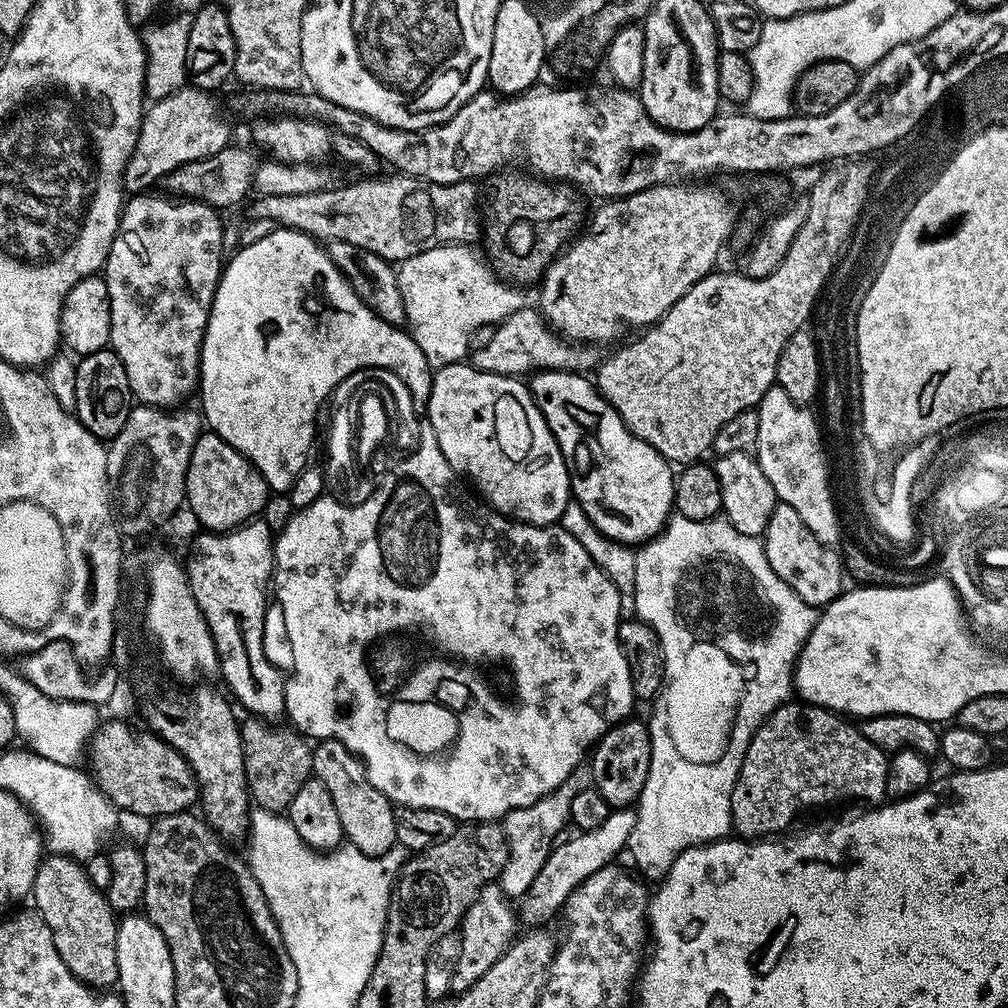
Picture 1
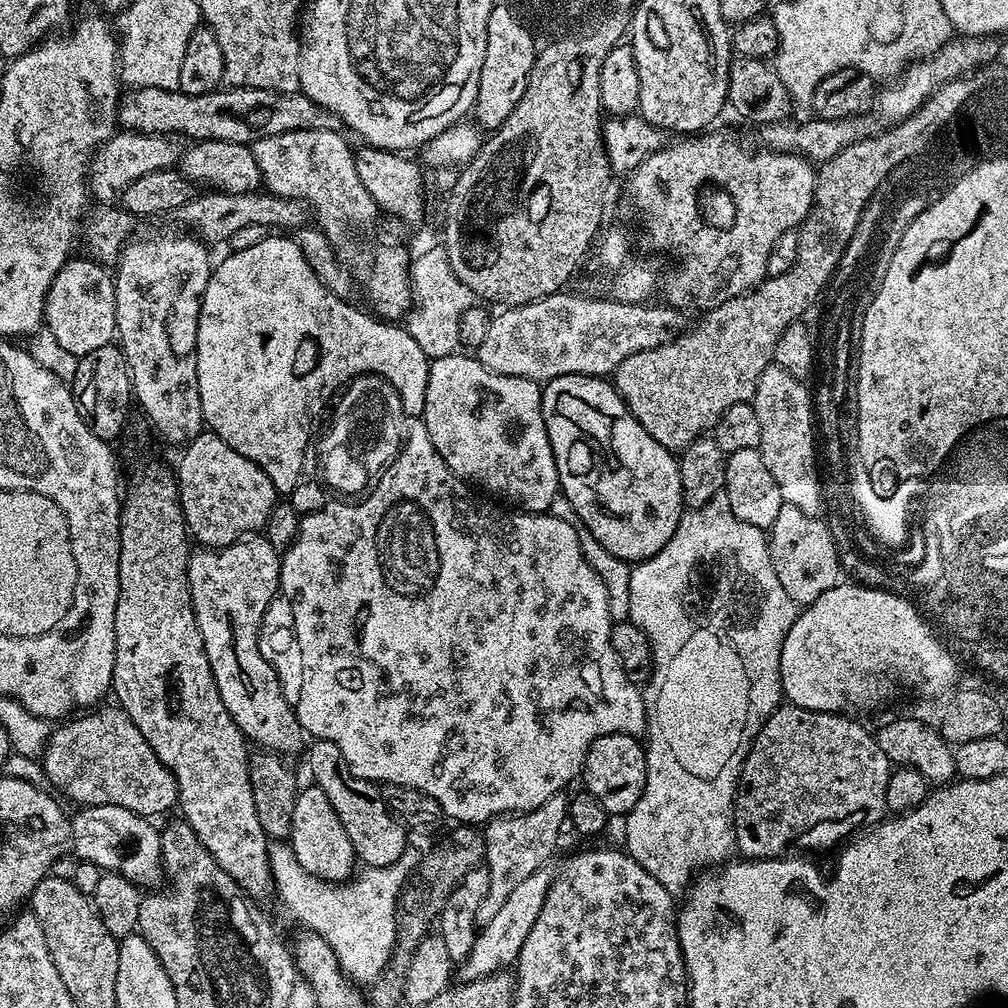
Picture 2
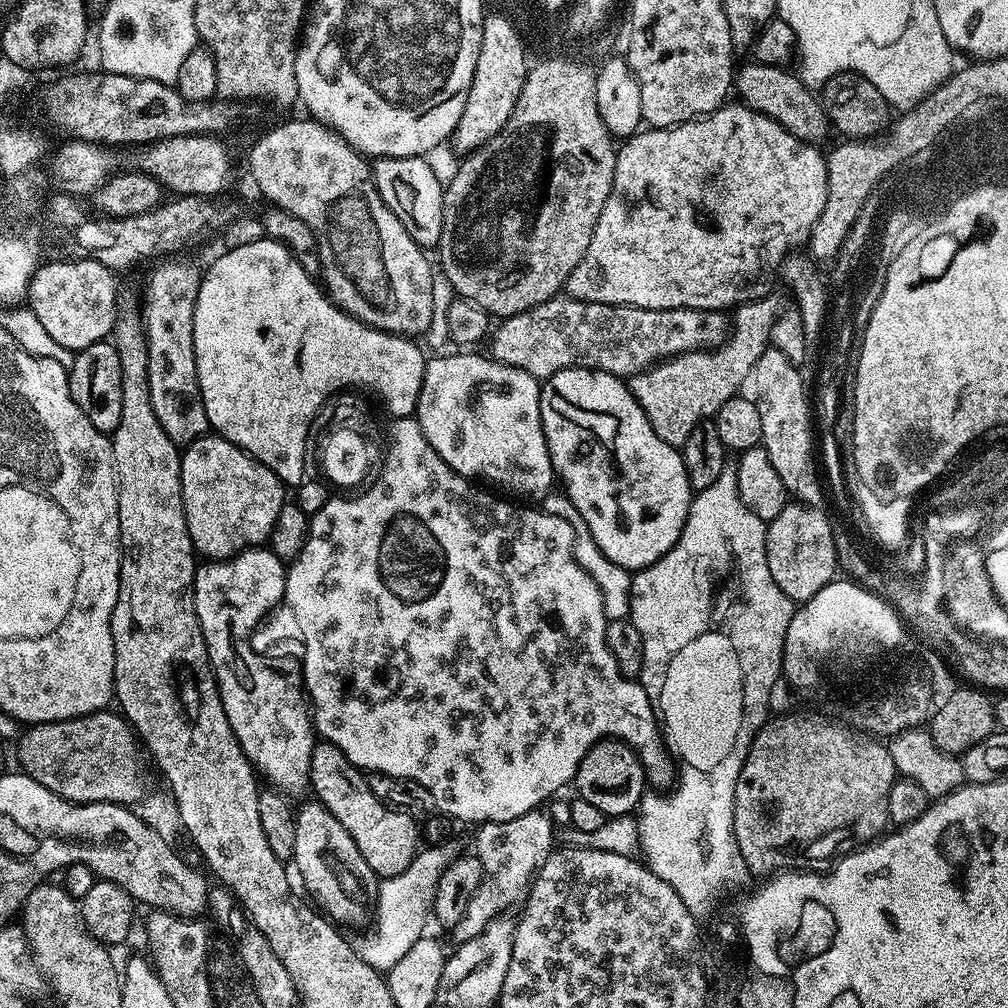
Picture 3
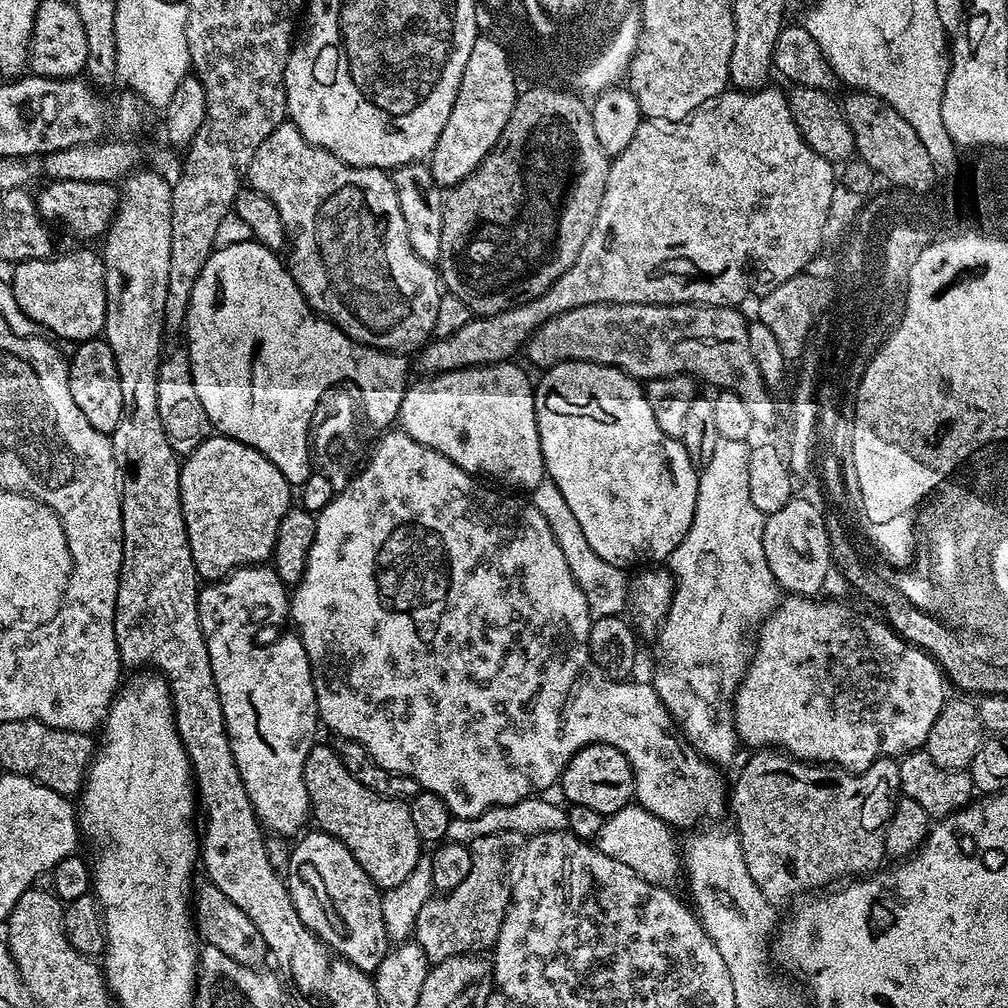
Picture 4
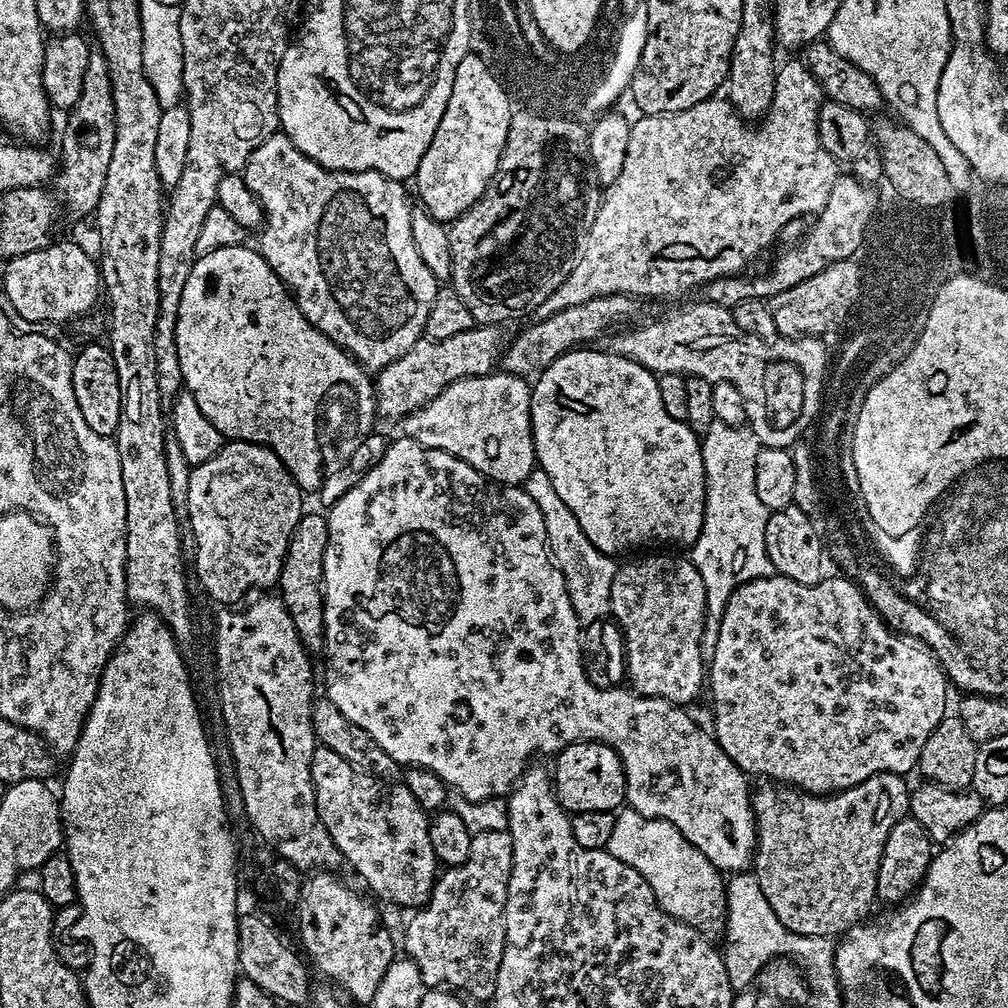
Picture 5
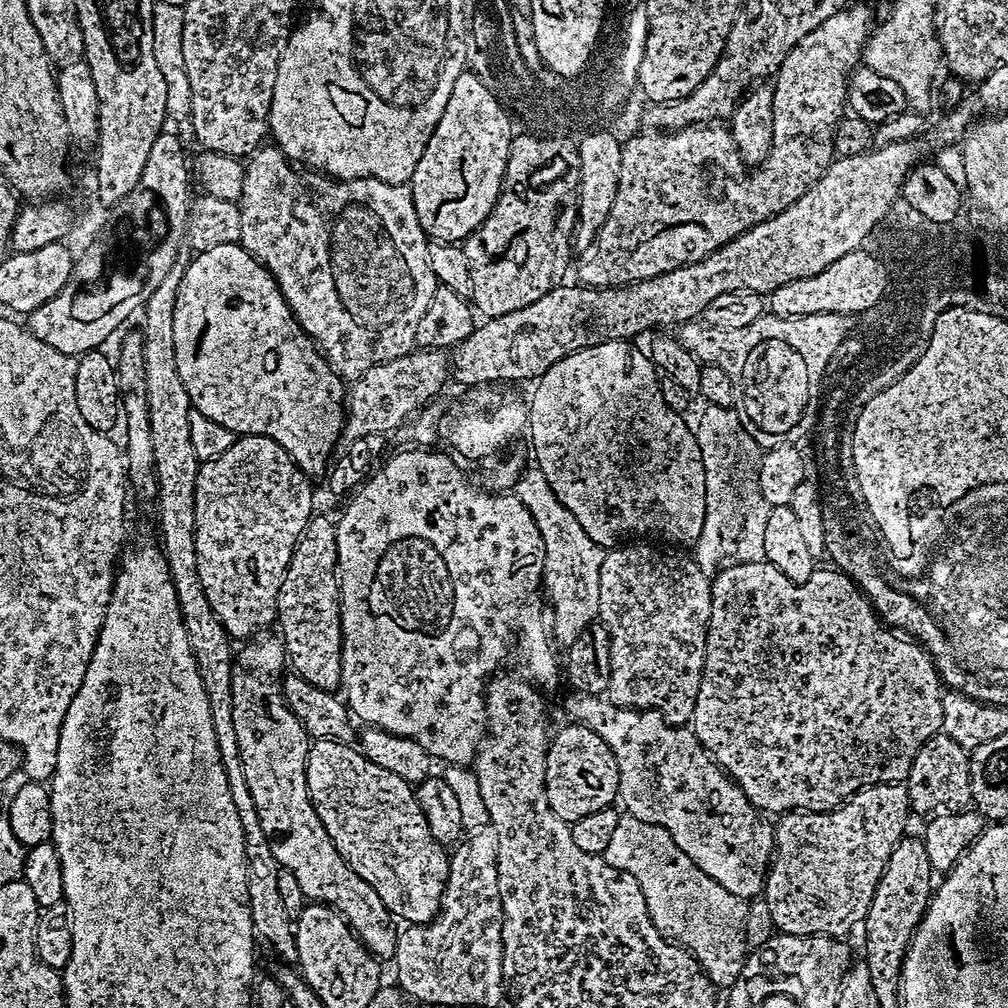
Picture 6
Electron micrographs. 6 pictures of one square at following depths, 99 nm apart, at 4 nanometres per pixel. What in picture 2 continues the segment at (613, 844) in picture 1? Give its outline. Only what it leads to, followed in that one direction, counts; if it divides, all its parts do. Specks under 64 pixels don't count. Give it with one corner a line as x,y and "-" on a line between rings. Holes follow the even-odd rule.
545,866
534,870
534,874
530,874
530,878
523,880
511,892
510,898
506,898
502,910
498,910
498,914
494,914
494,918
490,918
490,922
479,929
470,954
465,958
464,963
459,965
458,976
461,981
477,980
501,971
505,966
515,965
522,950
522,942
526,942
534,922
538,922
542,902
546,902
546,894
550,890
554,875
553,869
550,869
551,867

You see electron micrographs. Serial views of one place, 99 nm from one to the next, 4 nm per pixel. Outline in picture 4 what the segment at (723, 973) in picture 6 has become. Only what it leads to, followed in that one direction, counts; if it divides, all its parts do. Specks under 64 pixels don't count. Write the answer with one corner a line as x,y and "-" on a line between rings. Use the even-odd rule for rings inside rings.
633,802
605,819
602,830
596,835
594,846
602,854
614,858
614,862
622,862
622,866
630,866
630,870
634,870
634,874
646,878
646,882
672,886
675,885
675,880
681,879
682,876
682,852
678,847
678,840
676,844
672,835
674,832
669,825
659,820
654,814
650,814
650,810
646,810
640,804

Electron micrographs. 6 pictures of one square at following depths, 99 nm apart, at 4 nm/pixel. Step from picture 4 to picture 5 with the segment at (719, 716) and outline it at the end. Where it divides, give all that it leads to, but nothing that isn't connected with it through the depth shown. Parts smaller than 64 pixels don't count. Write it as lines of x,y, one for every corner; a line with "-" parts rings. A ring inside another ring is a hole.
713,420
700,442
704,463
704,521
696,543
691,545
690,559
706,582
708,614
704,644
708,646
716,642
720,619
736,585
774,572
766,554
766,522
770,511
756,493
756,460
761,447
751,428
728,426
721,420

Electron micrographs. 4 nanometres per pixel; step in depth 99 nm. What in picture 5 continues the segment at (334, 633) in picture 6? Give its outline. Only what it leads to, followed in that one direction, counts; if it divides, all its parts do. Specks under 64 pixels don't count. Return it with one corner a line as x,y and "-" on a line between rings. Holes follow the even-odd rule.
305,511
288,543
284,565
278,581
278,595
298,630
298,638
309,653
316,654
324,647
324,555
328,537
328,517
323,511

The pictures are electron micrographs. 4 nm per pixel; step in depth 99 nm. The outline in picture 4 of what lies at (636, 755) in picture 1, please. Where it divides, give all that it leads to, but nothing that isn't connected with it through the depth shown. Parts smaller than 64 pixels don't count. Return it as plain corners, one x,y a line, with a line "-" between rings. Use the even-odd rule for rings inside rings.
588,744
579,748
564,766
558,781
558,788
564,791
569,805
590,806
605,818
613,816
627,804
633,803
636,795
636,776
626,757
609,744

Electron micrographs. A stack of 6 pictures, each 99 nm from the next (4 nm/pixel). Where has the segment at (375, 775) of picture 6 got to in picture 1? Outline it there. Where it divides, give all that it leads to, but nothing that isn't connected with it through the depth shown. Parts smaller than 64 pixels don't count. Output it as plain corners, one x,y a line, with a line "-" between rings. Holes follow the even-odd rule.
322,740
312,750
312,776
330,790
330,799
338,810
338,822
342,822
344,840
367,856
381,856
397,847
396,814
392,801
388,800
368,781
364,765
345,744
337,740

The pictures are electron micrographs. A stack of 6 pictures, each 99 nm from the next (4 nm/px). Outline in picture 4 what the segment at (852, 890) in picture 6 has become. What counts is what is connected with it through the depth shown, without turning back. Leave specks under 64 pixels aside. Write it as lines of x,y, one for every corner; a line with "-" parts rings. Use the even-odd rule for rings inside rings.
756,750
751,755
752,757
741,766
740,773
736,776
736,781
733,784
731,781
730,816
732,812
733,818
736,819
734,832
740,838
742,854
746,862
746,870
750,870
750,878
754,878
754,886
758,886
758,890
762,890
762,894
766,894
766,898
771,904
781,906
780,904
786,903
787,900
793,899
792,901
795,901
805,894
812,894
817,890
827,889
829,886
835,885
845,878
863,877
865,874
871,874
877,871
885,863
884,843
886,842
886,826
888,825
888,819
892,813
892,805
894,803
892,788
894,792
894,786
899,785
900,782
900,766
895,759
881,758
876,760
864,772
845,772
843,768
829,766
827,764
795,760
787,752
781,752
779,750

